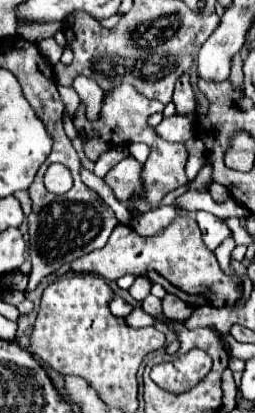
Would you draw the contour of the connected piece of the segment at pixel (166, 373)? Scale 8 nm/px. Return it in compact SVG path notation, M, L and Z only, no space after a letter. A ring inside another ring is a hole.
M199 348L178 356L174 362L164 362L152 368L152 380L168 392L184 392L198 384L212 368L212 358Z

